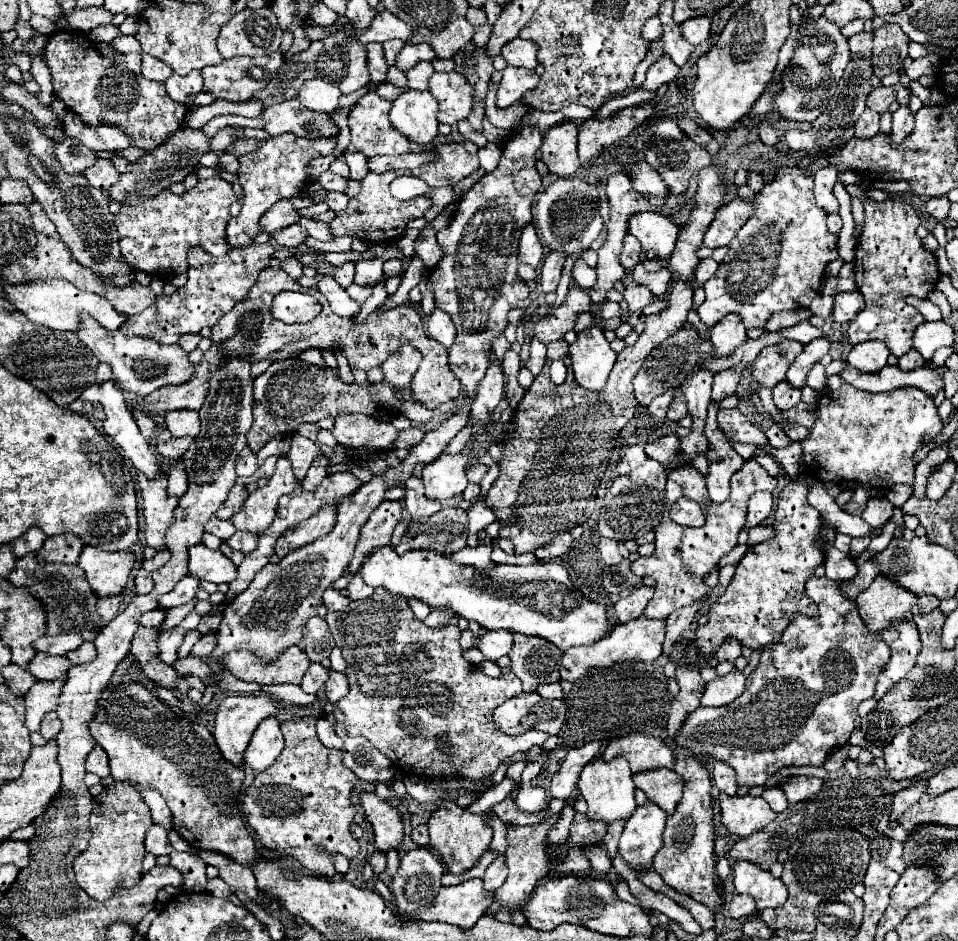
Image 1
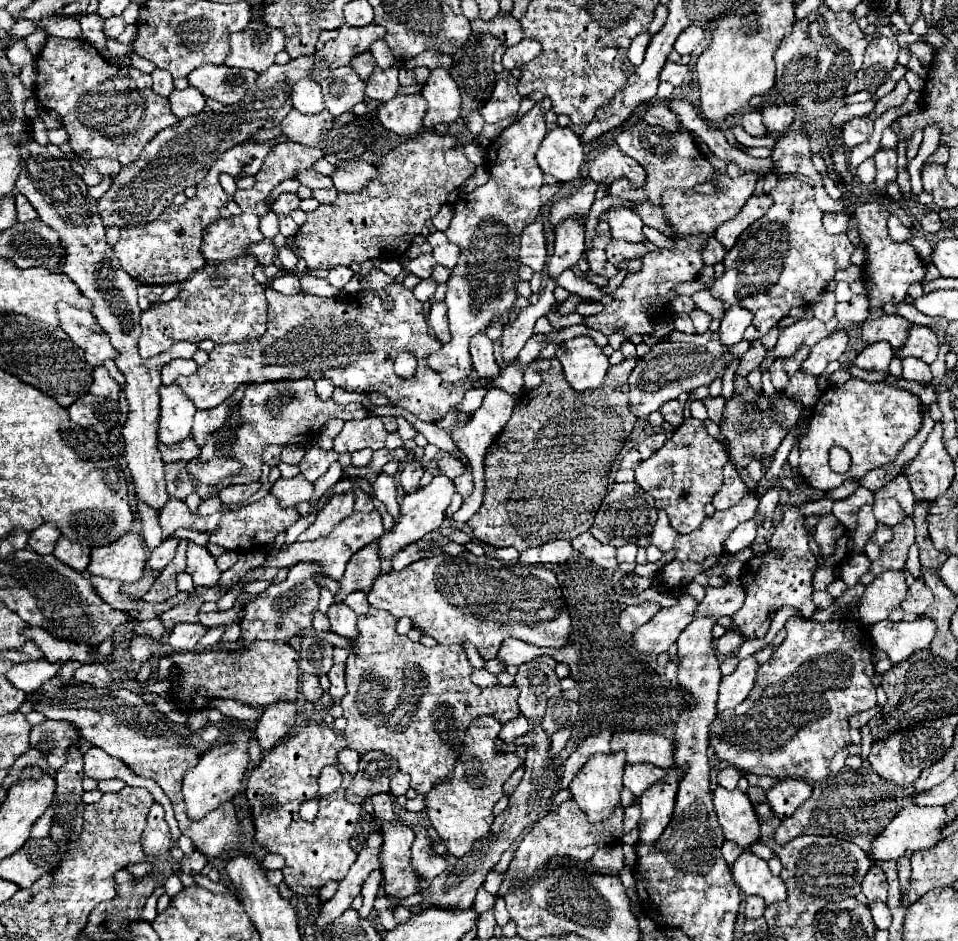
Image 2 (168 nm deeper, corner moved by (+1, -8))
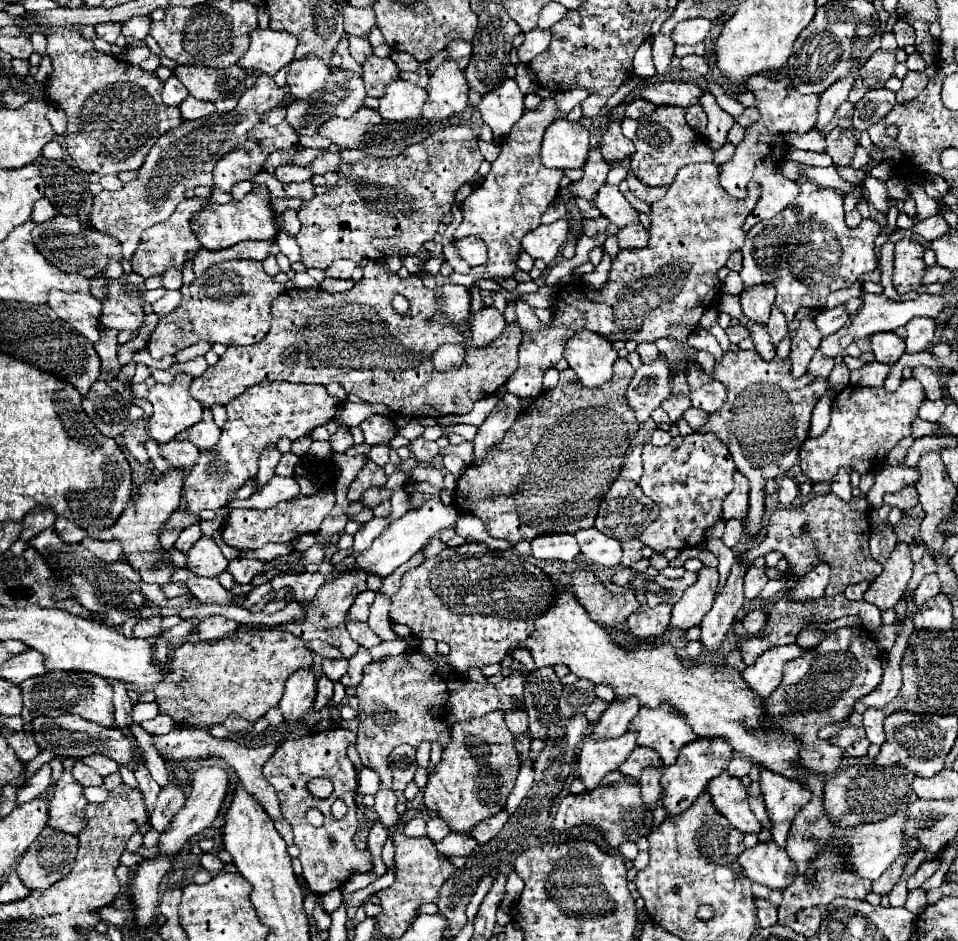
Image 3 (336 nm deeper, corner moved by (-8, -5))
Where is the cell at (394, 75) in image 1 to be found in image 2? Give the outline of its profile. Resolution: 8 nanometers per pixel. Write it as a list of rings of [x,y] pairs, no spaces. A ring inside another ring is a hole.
[[[374,68],[370,78],[366,80],[366,98],[376,102],[386,102],[396,96],[398,92],[398,70],[396,68]]]

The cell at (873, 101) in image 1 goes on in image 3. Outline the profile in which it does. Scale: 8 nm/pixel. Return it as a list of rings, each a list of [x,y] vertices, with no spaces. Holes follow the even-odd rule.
[[[909,71],[903,79],[903,87],[897,91],[897,103],[907,103],[911,99],[915,99],[927,85],[927,75],[923,71],[915,73]]]

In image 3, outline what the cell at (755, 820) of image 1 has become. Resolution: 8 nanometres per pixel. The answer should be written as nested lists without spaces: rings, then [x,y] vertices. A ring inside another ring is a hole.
[[[723,771],[721,775],[713,777],[707,787],[713,805],[719,809],[721,815],[727,817],[727,821],[735,829],[739,829],[741,833],[755,833],[755,835],[763,829],[749,809],[745,785],[739,779],[731,777],[729,771]]]

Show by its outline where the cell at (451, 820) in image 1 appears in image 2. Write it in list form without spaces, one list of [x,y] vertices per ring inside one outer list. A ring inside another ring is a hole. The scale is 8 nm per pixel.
[[[494,716],[476,718],[468,726],[468,734],[462,742],[454,770],[434,784],[426,798],[426,812],[432,826],[442,836],[448,854],[462,858],[476,840],[486,836],[494,820],[492,808],[504,796],[504,782],[520,766],[516,754],[504,754],[496,748],[496,738],[500,732],[500,722]]]

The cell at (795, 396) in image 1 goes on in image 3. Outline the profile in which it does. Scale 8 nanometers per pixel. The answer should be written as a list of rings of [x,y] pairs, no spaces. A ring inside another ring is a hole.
[[[817,351],[817,353],[813,355],[809,367],[807,367],[807,373],[813,375],[813,377],[829,377],[833,365],[835,365],[833,359],[827,359],[827,357],[823,357],[823,355]]]

